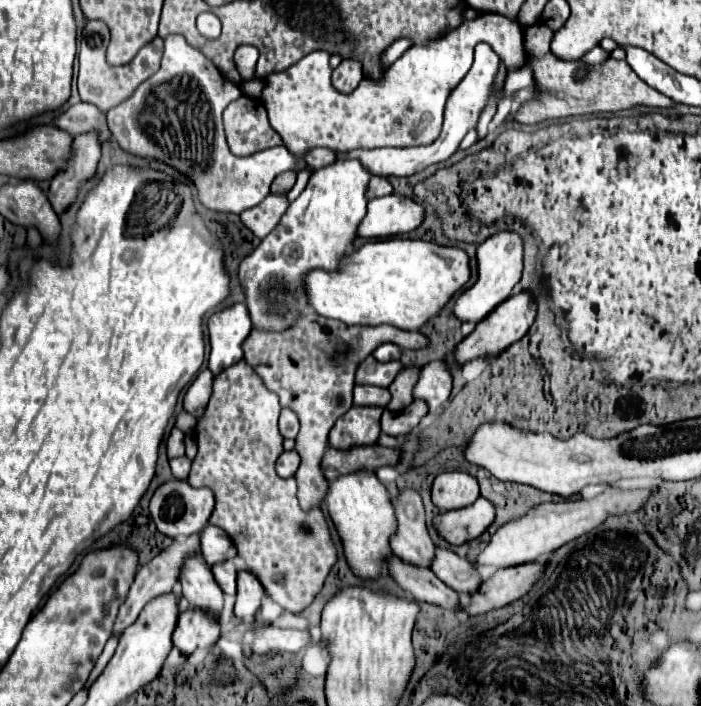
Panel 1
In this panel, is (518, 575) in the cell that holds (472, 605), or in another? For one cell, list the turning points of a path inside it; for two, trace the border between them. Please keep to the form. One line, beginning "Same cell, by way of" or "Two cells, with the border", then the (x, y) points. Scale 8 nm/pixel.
Same cell, by way of (497, 598)

